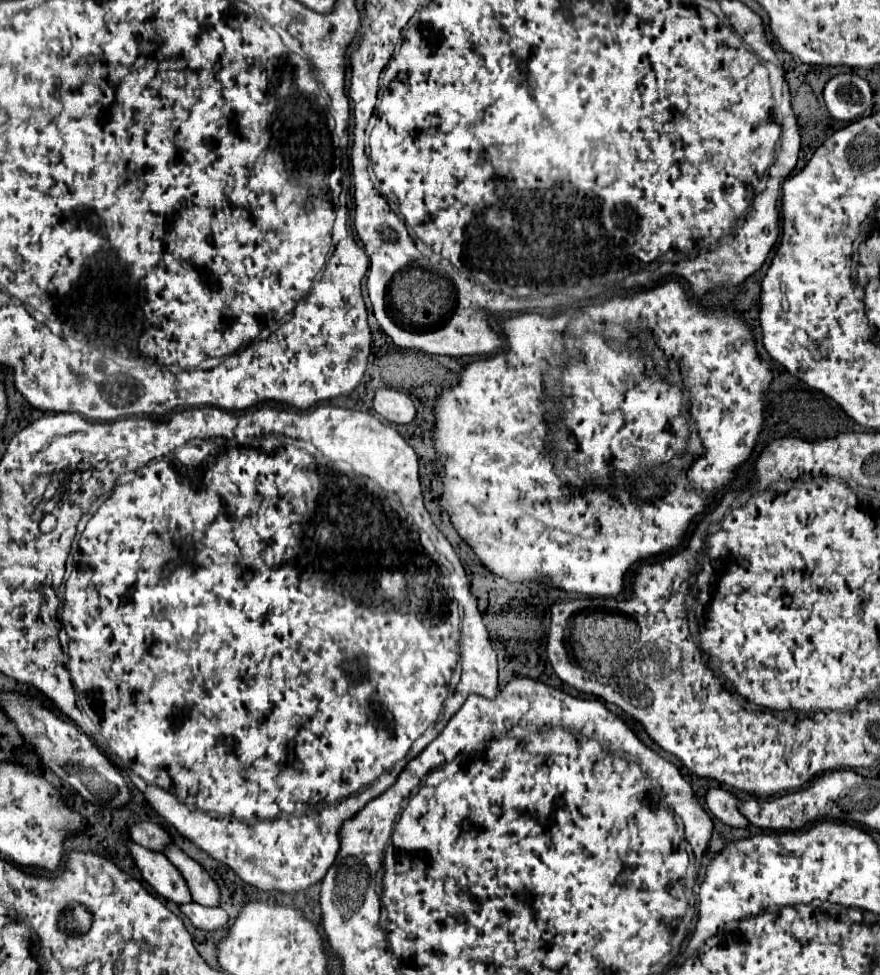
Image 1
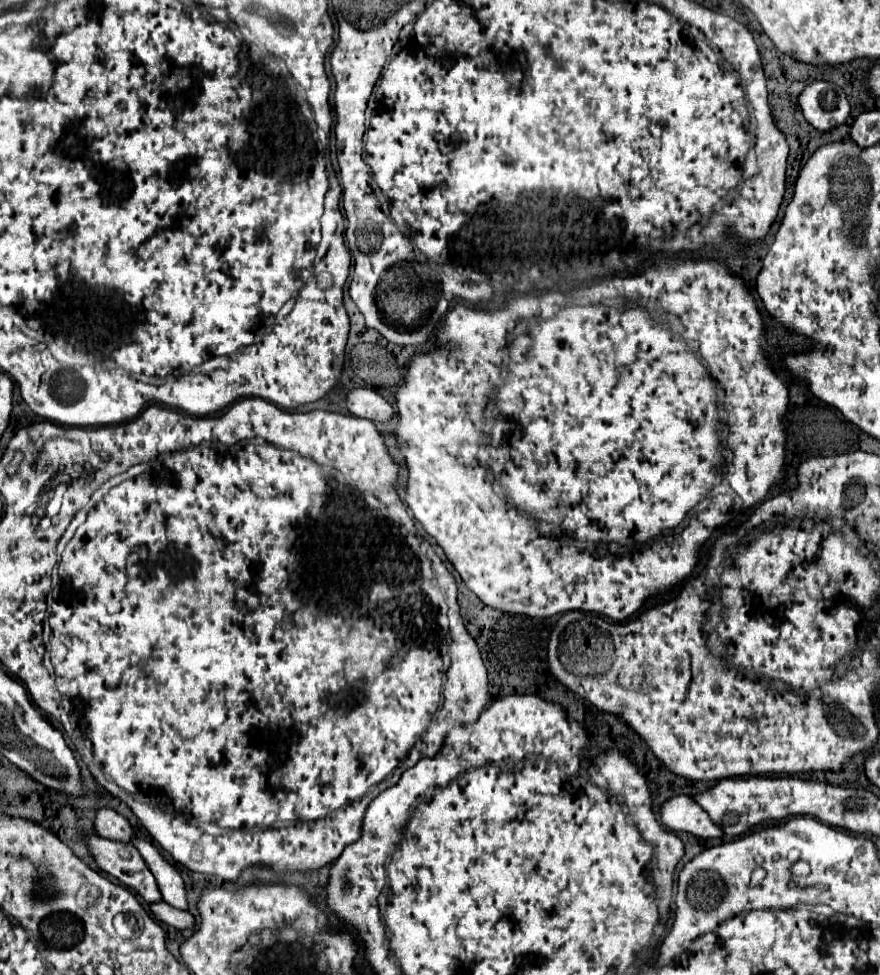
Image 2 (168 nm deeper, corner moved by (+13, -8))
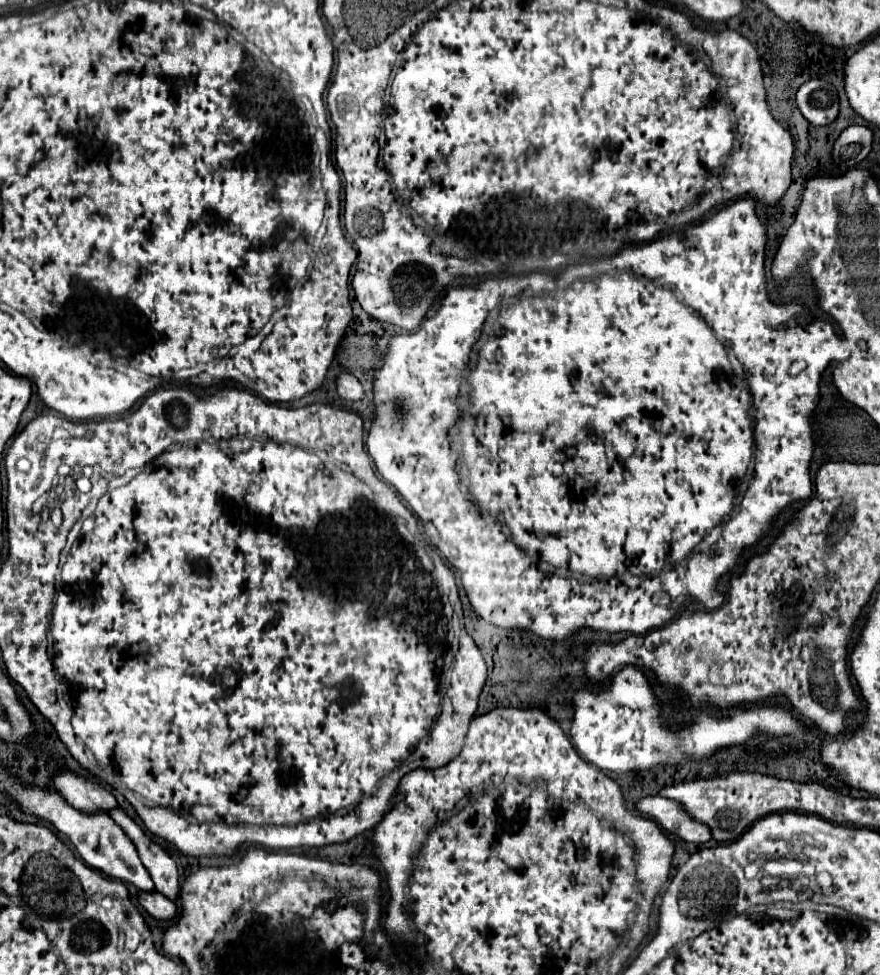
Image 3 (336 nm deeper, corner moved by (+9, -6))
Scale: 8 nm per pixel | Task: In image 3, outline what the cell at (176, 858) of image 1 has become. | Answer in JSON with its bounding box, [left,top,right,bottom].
[109,808,181,900]

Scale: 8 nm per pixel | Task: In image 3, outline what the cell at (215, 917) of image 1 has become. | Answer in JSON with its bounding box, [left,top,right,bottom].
[139,892,177,920]

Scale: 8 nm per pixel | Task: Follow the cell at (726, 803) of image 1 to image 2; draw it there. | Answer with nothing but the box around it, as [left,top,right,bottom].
[661,796,723,838]

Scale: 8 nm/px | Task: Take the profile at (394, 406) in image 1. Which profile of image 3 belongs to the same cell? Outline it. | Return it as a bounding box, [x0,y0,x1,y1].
[337,374,365,402]

